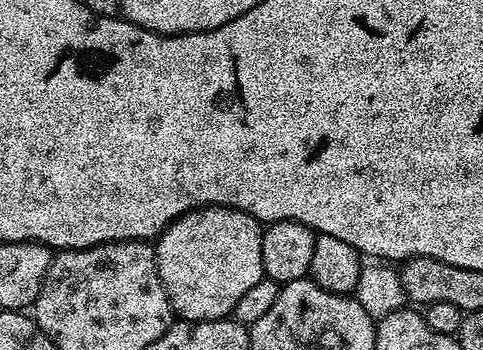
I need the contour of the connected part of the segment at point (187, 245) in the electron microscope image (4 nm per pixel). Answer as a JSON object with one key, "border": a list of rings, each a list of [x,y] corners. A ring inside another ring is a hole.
{"border":[[[205,206],[172,221],[168,229],[160,233],[154,247],[158,274],[173,313],[184,322],[223,320],[235,313],[238,298],[265,279],[263,237],[260,221],[241,208]]]}

